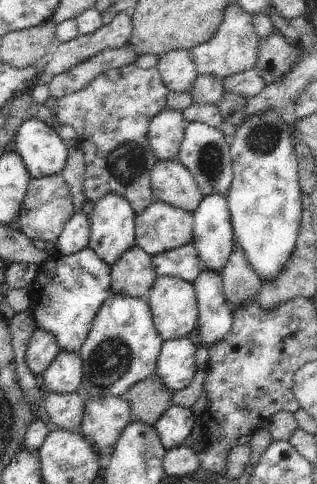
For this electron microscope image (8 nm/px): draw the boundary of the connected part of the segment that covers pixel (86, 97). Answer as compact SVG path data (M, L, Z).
M135 63L124 66L124 68L117 68L114 70L108 70L108 72L104 72L104 74L100 74L96 80L92 80L90 84L88 84L88 88L84 88L84 90L80 90L80 92L75 92L74 94L69 94L68 96L63 96L62 98L56 99L56 104L54 104L54 108L50 110L54 114L54 121L58 122L58 124L70 124L76 131L76 146L82 149L84 152L84 196L85 200L93 202L102 200L103 196L107 194L120 194L130 202L132 210L134 214L138 216L140 212L142 212L145 208L148 208L149 204L153 203L152 198L152 187L151 187L151 172L152 168L156 164L157 158L154 156L154 152L152 152L152 147L148 144L148 131L149 124L152 122L152 119L155 116L158 116L162 110L165 109L167 103L167 94L168 88L162 84L162 76L160 76L160 72L158 72L157 67L150 69L142 69L138 68Z

